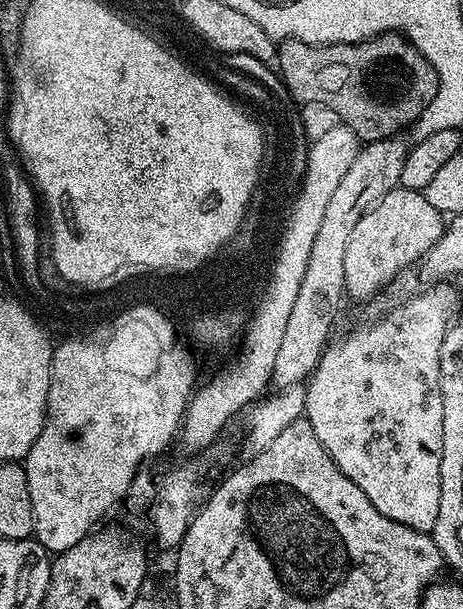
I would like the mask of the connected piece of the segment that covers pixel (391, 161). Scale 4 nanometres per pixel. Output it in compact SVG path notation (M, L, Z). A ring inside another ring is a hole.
M394 135L387 140L365 143L350 165L350 170L346 170L342 182L338 182L334 189L334 195L326 206L326 214L322 214L322 226L318 226L318 235L314 237L310 262L306 262L306 278L302 278L302 286L298 286L298 298L294 301L294 310L290 310L282 346L278 346L278 358L274 361L272 374L272 384L277 389L307 381L330 343L328 335L336 324L340 299L346 296L346 242L350 242L350 233L354 226L358 226L358 218L362 218L362 214L369 212L386 193L400 184L402 166L410 149L400 139L399 135Z

